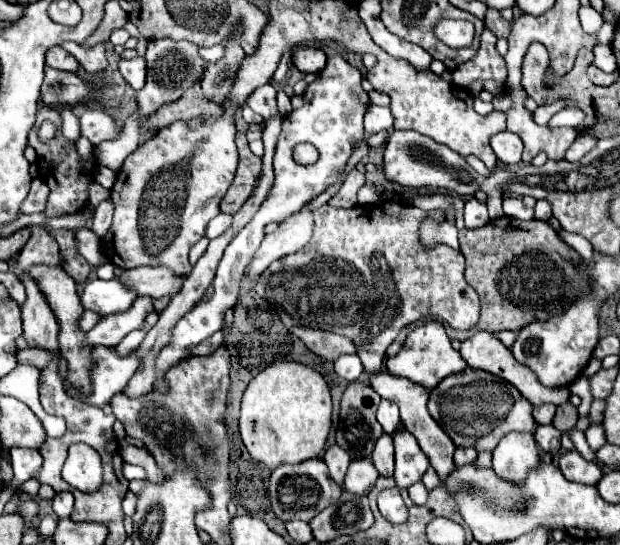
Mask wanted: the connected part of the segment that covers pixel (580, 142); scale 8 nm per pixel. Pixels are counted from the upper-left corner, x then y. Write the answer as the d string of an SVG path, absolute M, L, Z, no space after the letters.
M579 134L577 138L575 138L575 142L571 144L571 148L565 152L565 160L579 160L583 154L587 154L593 146L597 144L597 140L595 138L591 138L591 136L587 136L587 134Z

